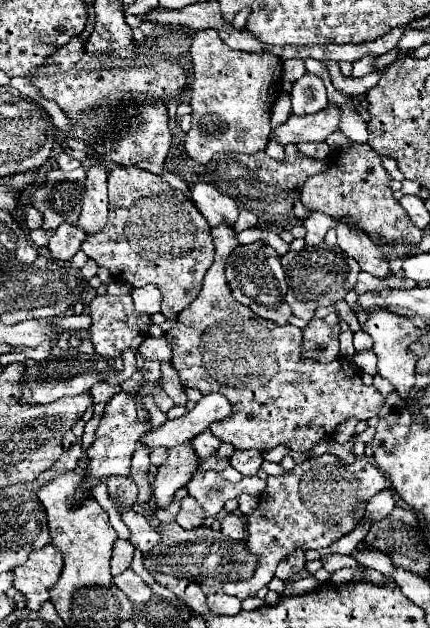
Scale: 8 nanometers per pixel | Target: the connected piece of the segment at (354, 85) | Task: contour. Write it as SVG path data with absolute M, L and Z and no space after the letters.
M323 61L323 65L327 67L327 71L331 73L331 81L333 81L333 87L341 93L347 93L351 97L357 97L359 93L365 93L369 91L373 85L379 83L379 79L385 75L385 69L379 69L379 71L373 71L371 75L365 75L361 79L353 79L353 77L343 77L341 71L339 71L339 65L333 63L333 61Z

